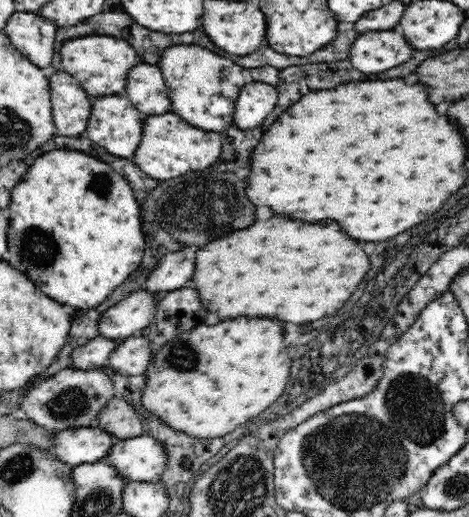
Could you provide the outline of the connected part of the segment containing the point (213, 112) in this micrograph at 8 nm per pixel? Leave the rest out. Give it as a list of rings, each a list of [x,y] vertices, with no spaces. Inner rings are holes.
[[[173,45],[161,53],[159,67],[165,77],[173,113],[207,131],[221,131],[233,121],[235,101],[245,87],[243,67],[237,65],[236,59],[225,59],[197,45]]]

